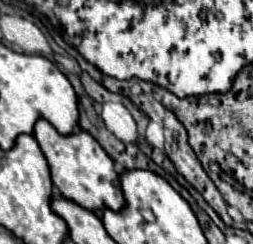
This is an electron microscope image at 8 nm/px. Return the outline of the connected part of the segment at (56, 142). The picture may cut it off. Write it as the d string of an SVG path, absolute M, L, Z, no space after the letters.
M39 118L35 124L35 130L33 130L33 136L39 142L39 146L49 162L51 180L53 180L55 188L67 200L73 200L91 212L103 210L103 208L111 208L111 210L123 208L125 198L123 198L123 192L119 186L119 176L113 170L113 160L99 146L99 142L95 142L95 138L91 138L91 134L81 130L81 132L63 136L47 120Z

